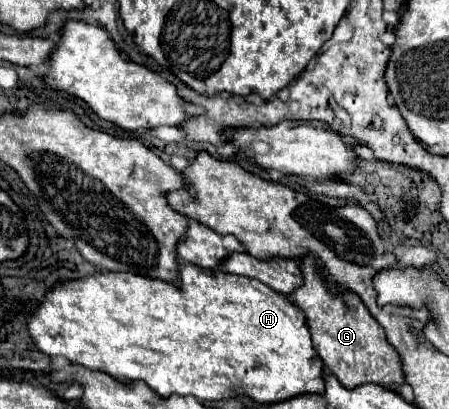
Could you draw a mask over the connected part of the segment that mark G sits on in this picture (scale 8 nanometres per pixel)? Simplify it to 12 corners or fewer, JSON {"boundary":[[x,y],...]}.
{"boundary":[[314,261],[292,299],[314,349],[346,389],[400,391],[402,361],[352,293],[332,295]]}

